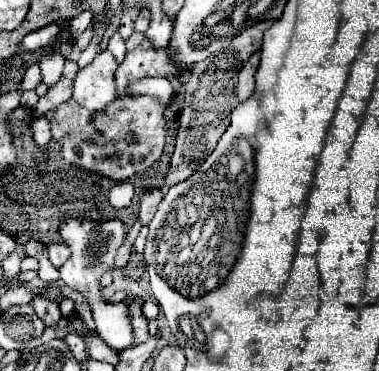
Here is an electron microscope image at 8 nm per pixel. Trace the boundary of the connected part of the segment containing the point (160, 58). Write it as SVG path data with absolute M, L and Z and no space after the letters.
M144 40L134 52L128 52L124 62L116 70L118 96L130 96L130 84L140 78L182 78L186 74L186 68L174 62L168 48L170 46L156 50L150 40Z

